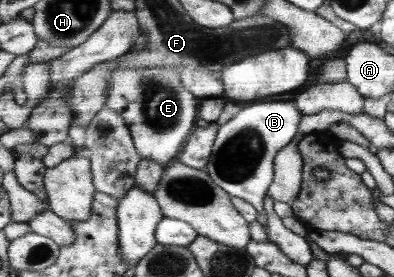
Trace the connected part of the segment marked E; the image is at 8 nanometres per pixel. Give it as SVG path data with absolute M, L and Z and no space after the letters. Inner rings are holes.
M119 66L113 74L110 85L110 96L106 107L118 111L130 125L137 149L144 158L151 158L164 166L169 166L179 160L184 152L189 138L195 132L197 117L197 96L188 86L184 85L181 72L173 68L147 68L145 70L135 66Z

